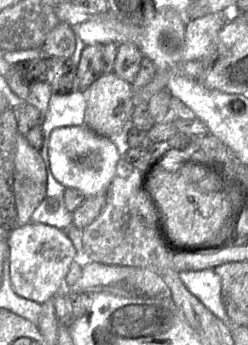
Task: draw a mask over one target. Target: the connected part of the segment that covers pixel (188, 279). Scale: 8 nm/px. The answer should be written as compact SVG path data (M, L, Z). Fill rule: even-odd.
M214 269L183 271L179 278L188 291L194 295L209 311L232 325L221 296L221 278Z

